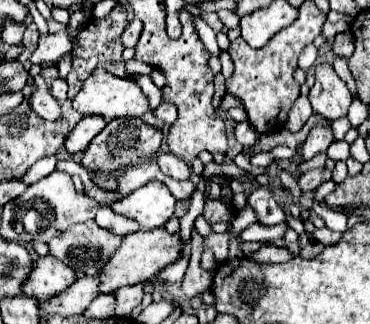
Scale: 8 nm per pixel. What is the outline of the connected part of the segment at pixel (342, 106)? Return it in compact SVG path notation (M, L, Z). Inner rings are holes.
M330 63L316 65L314 75L316 75L316 83L310 89L312 109L330 121L344 117L348 113L348 107L352 101L348 85L336 75L336 71Z

